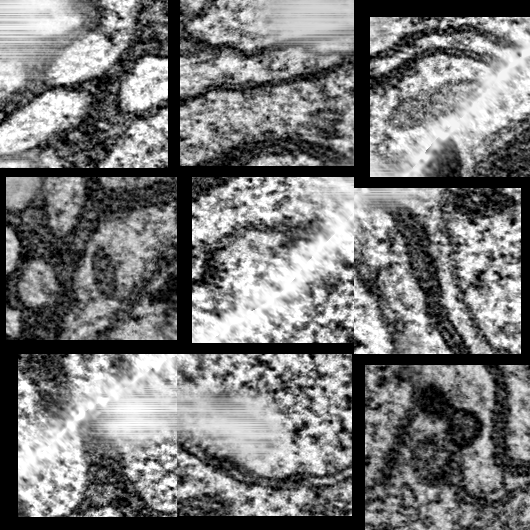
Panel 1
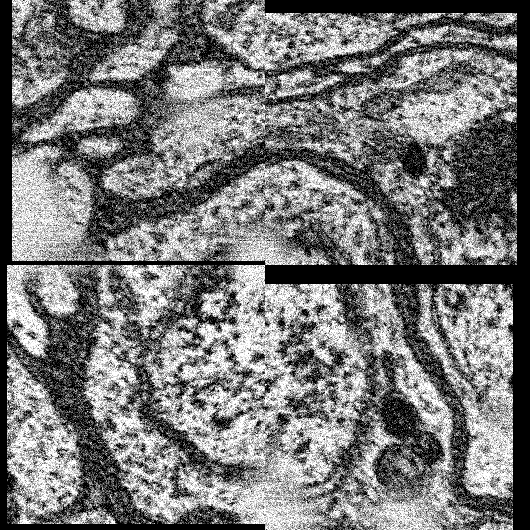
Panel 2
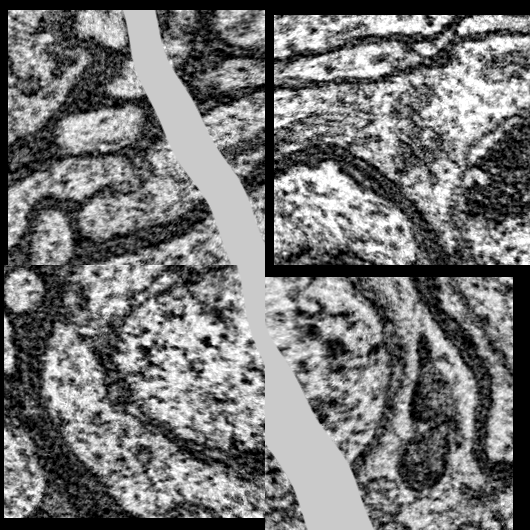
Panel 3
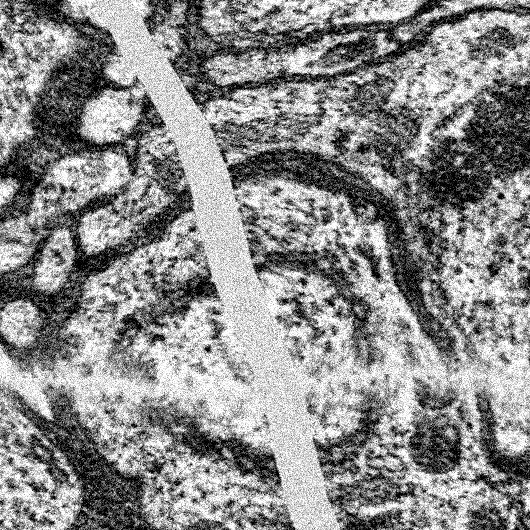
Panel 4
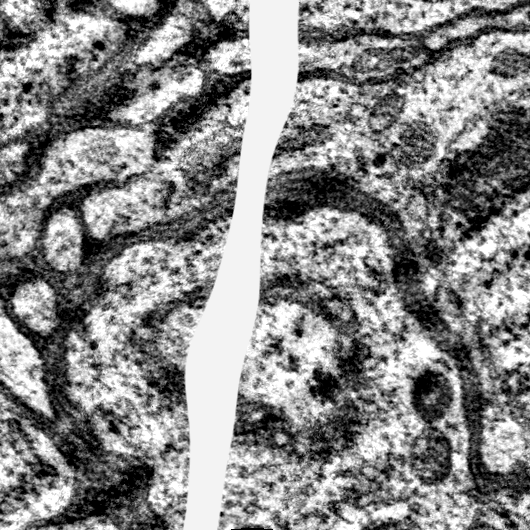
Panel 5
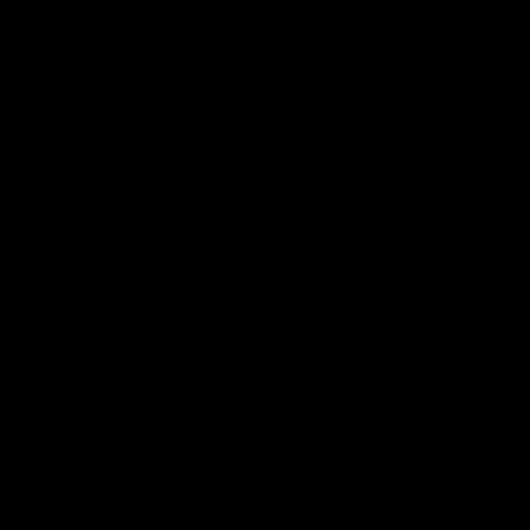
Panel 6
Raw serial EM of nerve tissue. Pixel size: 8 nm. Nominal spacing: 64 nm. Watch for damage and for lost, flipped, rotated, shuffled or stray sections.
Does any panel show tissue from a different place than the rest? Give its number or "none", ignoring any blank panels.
none

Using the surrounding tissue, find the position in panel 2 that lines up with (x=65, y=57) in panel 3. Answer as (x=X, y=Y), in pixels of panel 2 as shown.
(x=75, y=40)

